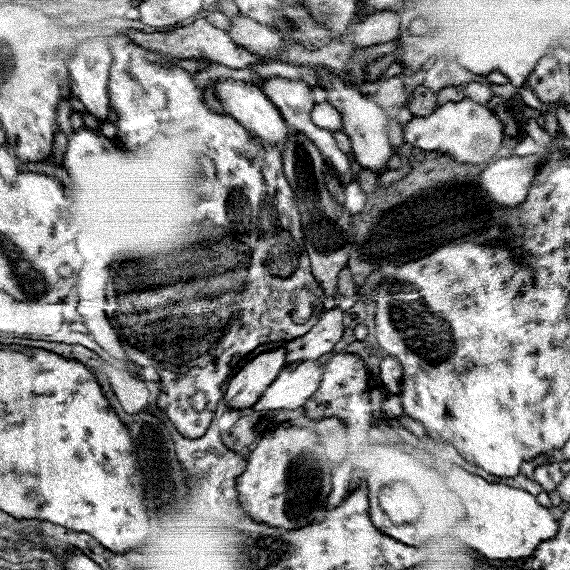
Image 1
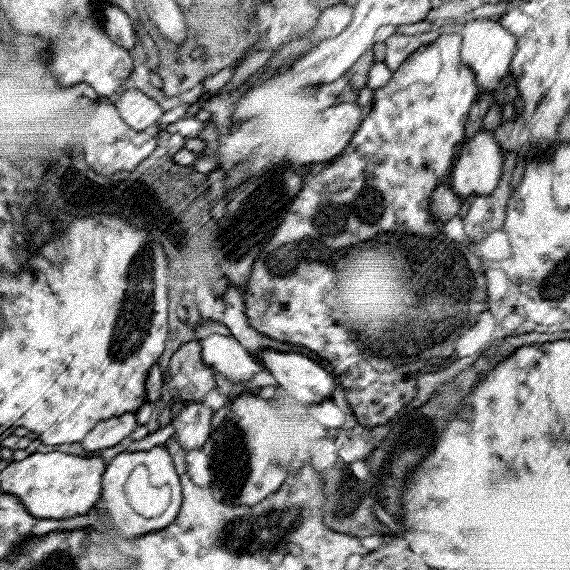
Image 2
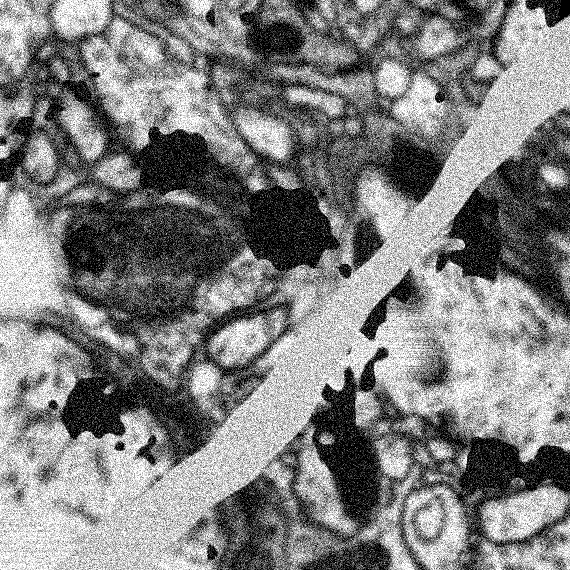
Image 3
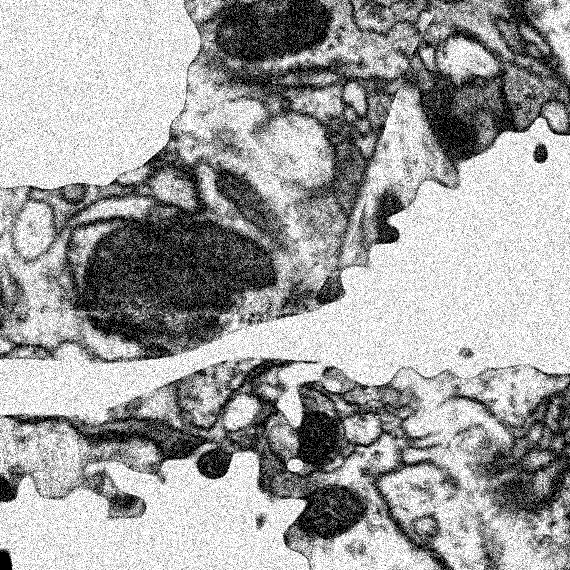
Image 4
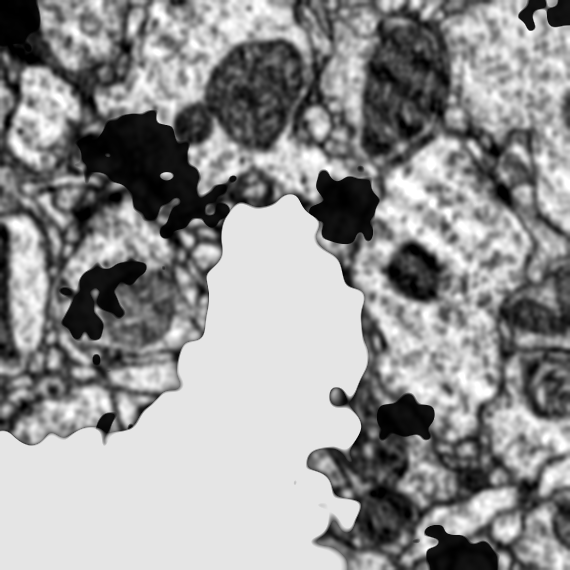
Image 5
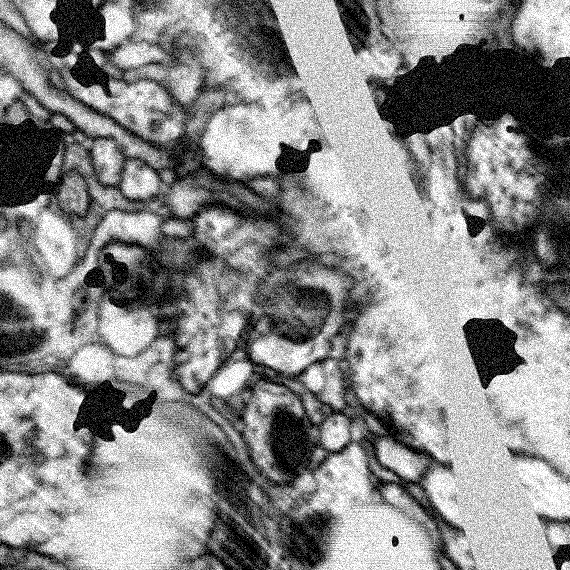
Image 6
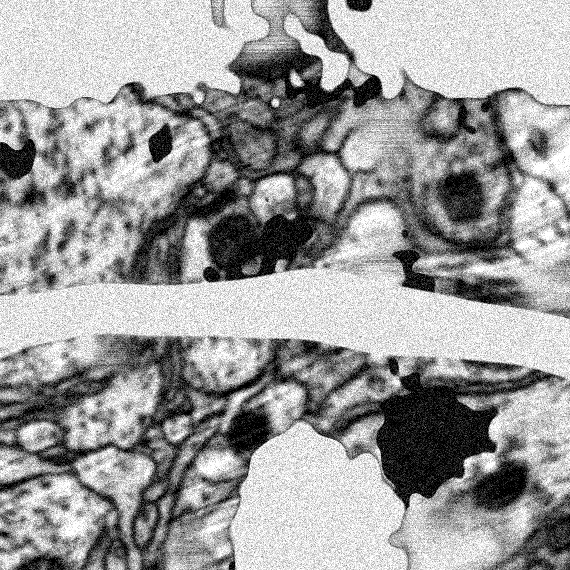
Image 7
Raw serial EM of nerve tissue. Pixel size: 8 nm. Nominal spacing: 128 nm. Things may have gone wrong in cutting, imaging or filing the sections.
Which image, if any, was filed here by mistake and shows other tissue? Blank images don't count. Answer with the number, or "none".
5

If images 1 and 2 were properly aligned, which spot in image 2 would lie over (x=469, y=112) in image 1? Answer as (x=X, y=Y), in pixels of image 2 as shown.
(x=116, y=127)

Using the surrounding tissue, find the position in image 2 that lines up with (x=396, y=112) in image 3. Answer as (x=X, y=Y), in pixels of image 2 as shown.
(x=138, y=141)

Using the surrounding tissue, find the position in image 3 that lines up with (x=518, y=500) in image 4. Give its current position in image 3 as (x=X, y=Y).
(x=516, y=522)

